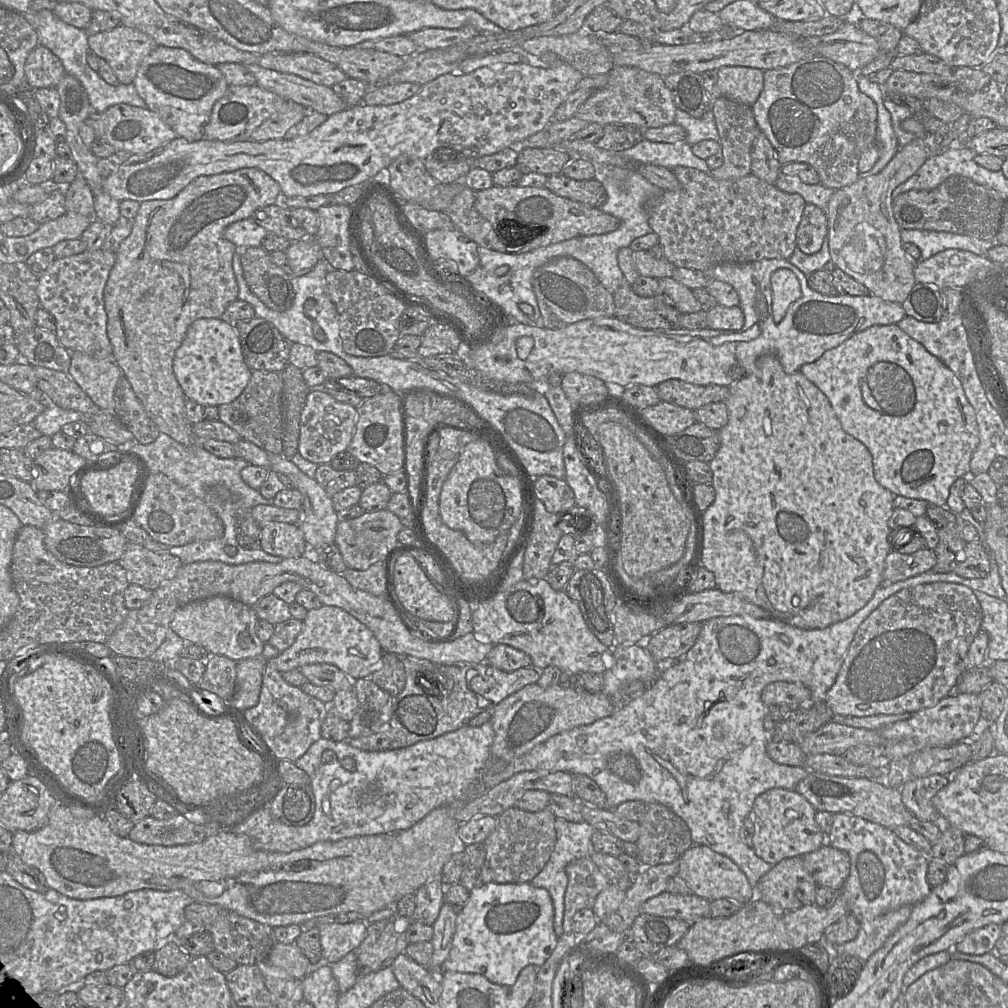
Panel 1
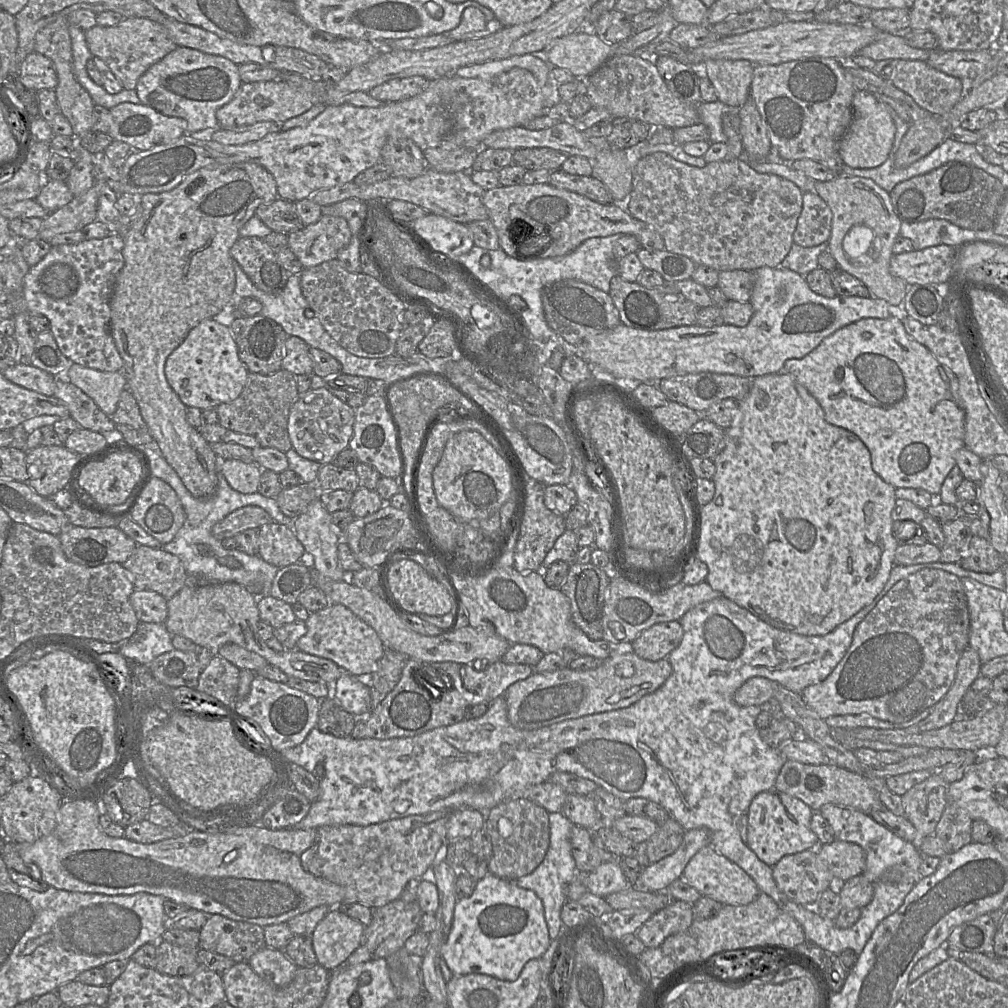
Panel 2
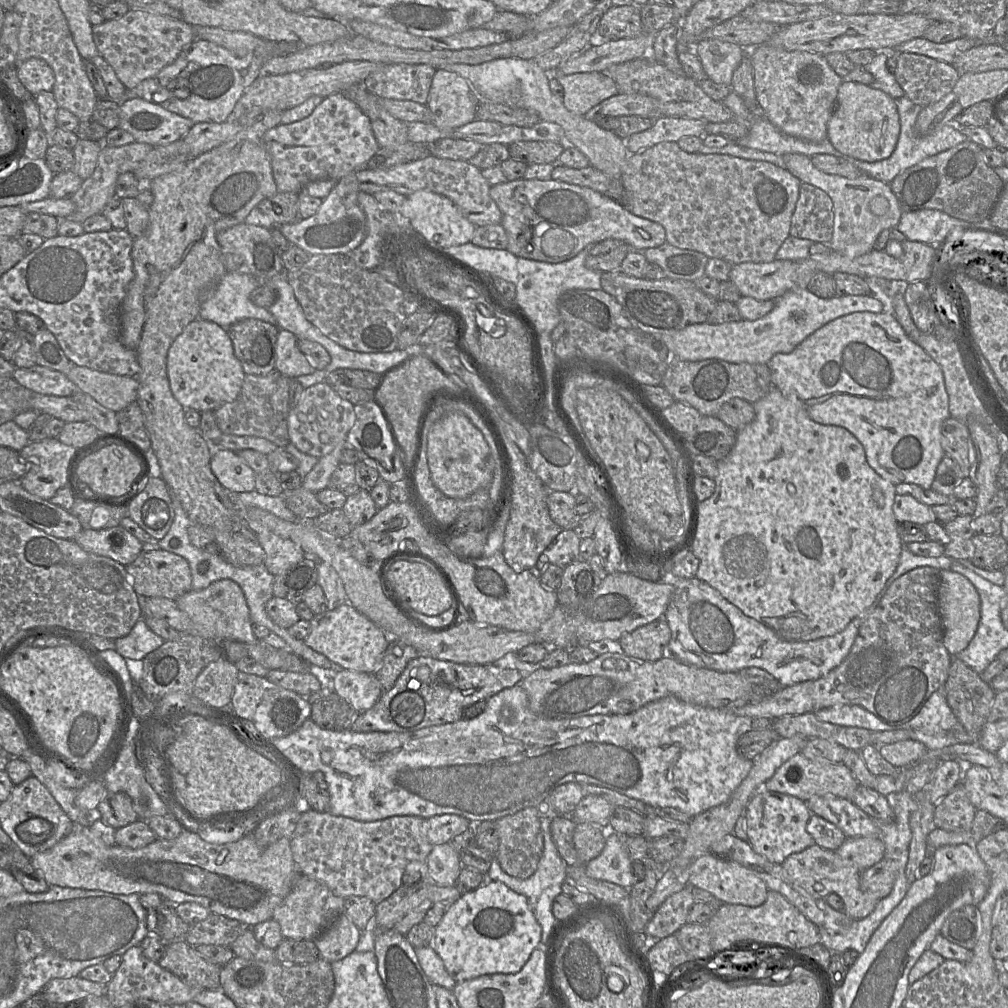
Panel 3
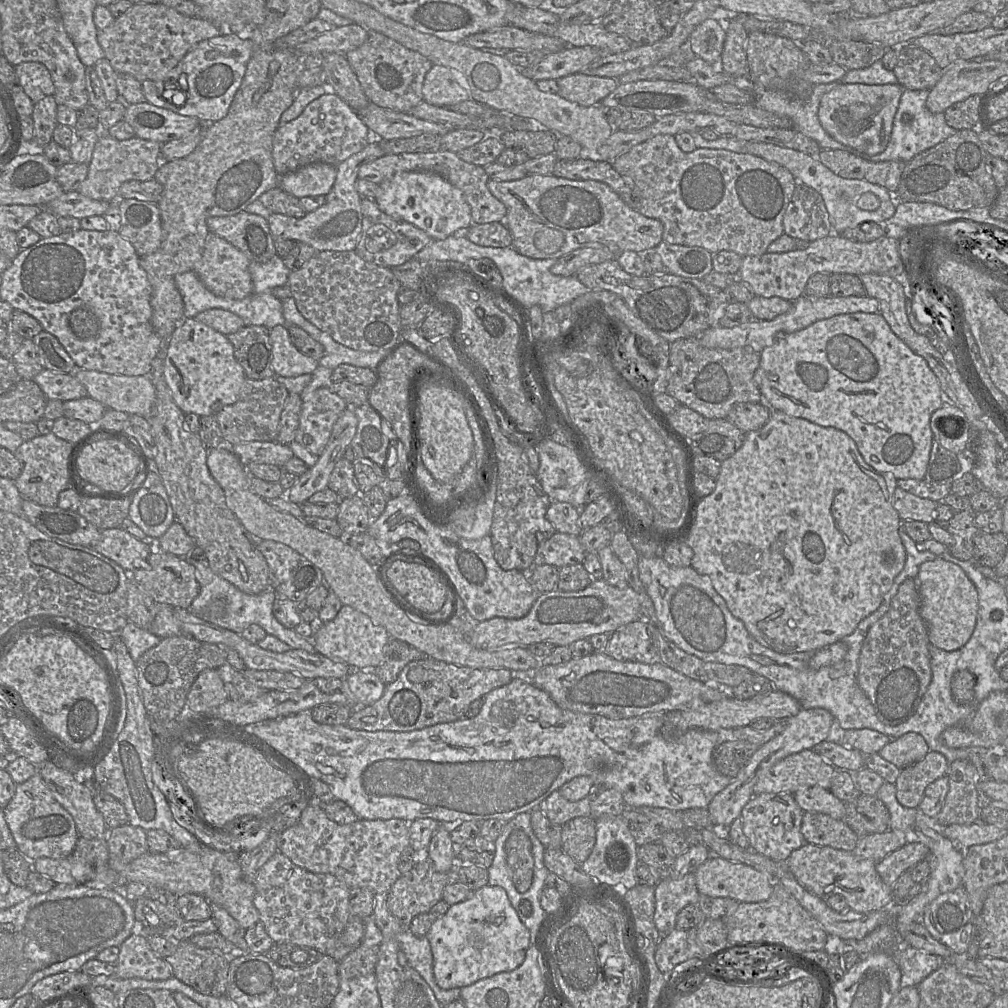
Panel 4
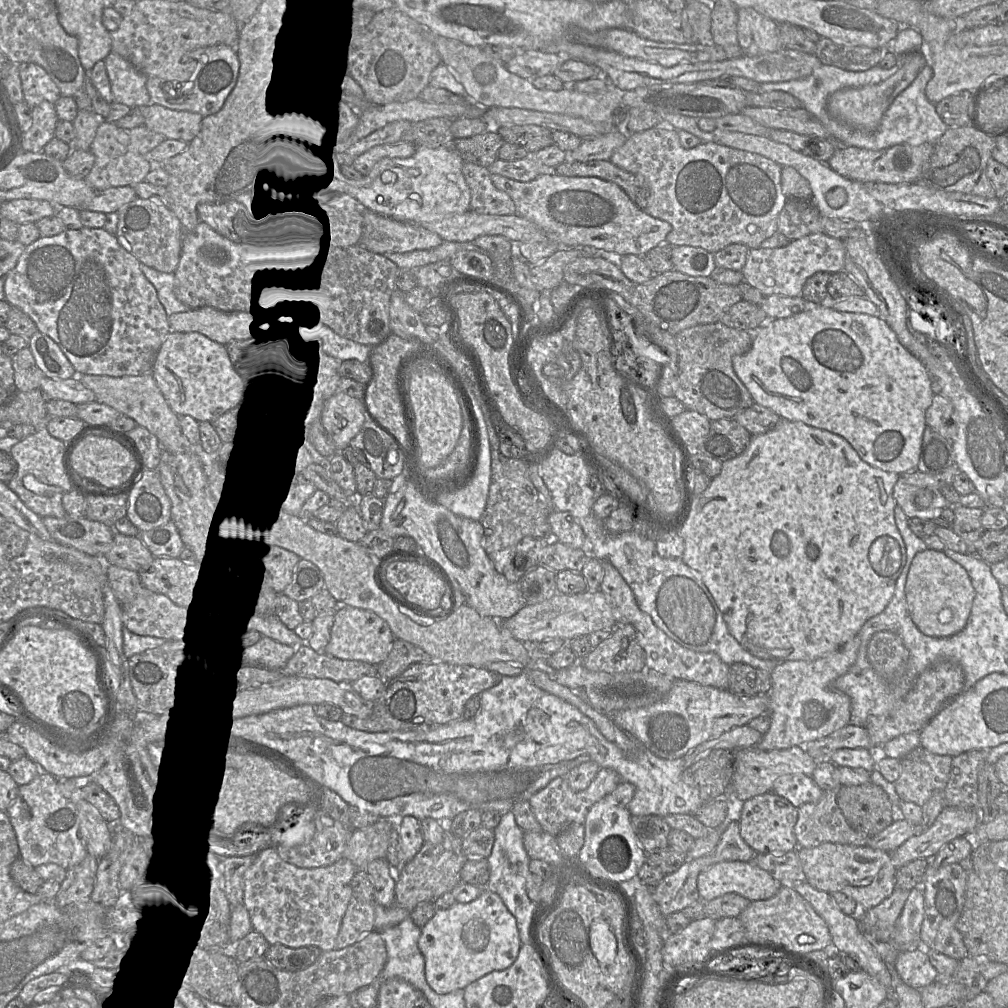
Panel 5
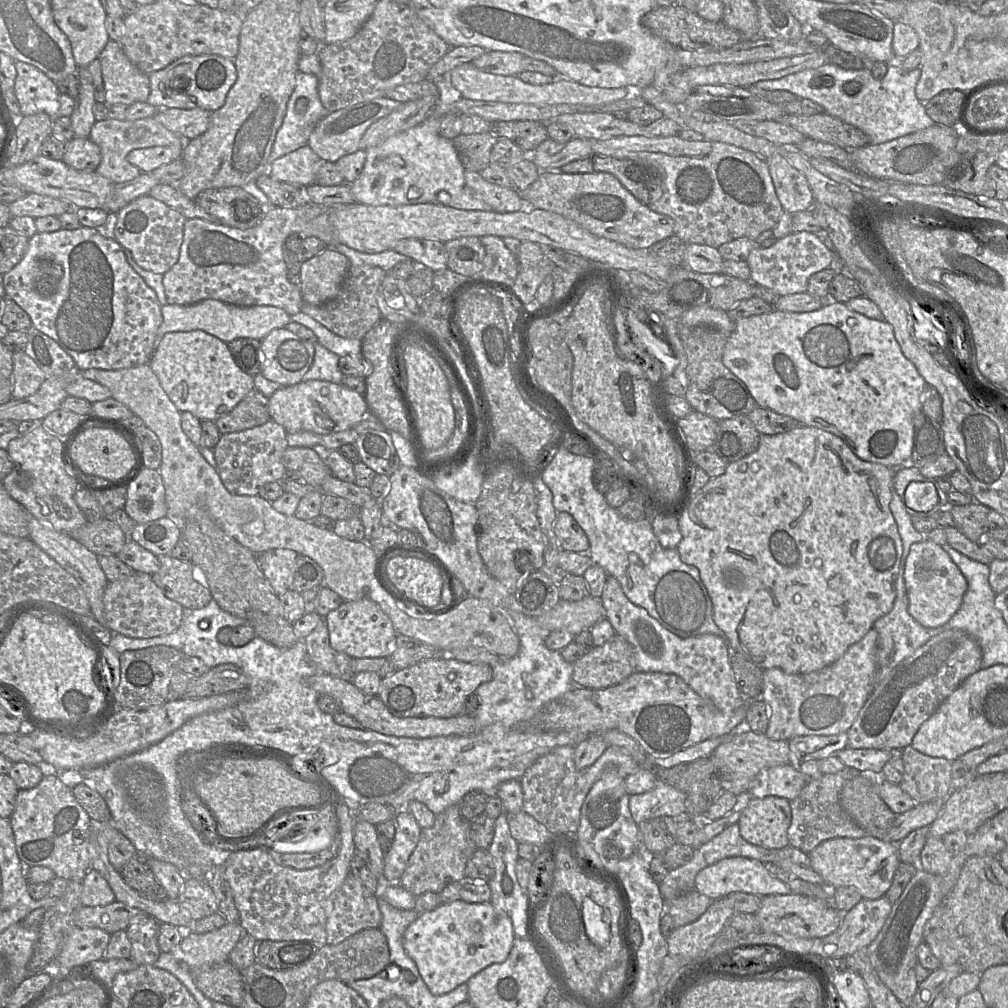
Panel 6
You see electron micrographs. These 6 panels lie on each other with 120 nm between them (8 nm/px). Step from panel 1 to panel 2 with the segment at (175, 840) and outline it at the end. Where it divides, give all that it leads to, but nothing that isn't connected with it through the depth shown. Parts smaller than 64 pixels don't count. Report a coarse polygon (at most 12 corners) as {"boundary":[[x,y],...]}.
{"boundary":[[144,819],[125,827],[123,837],[149,844],[185,836],[181,821],[161,827]]}

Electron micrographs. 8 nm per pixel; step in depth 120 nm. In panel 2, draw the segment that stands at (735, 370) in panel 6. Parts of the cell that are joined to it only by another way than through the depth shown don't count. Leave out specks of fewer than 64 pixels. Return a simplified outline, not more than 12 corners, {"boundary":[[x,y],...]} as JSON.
{"boundary":[[897,316],[790,373],[895,488],[938,497],[965,447],[955,374]]}

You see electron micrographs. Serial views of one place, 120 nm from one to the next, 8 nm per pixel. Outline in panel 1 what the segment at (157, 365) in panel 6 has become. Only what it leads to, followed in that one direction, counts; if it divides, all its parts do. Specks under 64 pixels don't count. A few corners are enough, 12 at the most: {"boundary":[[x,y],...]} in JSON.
{"boundary":[[198,319],[175,352],[187,400],[234,401],[252,373],[235,325]]}

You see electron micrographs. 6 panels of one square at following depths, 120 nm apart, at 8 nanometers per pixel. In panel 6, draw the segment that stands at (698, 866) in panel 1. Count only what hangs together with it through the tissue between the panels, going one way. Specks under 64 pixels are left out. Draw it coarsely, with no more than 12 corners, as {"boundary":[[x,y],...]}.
{"boundary":[[724,858],[702,869],[694,889],[712,901],[731,893],[787,895],[764,863]]}

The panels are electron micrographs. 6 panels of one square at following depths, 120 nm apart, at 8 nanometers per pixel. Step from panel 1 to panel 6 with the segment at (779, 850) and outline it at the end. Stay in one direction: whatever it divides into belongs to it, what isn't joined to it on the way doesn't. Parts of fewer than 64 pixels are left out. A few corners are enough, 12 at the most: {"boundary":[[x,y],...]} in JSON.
{"boundary":[[782,797],[749,798],[738,825],[748,843],[789,846],[792,813]]}

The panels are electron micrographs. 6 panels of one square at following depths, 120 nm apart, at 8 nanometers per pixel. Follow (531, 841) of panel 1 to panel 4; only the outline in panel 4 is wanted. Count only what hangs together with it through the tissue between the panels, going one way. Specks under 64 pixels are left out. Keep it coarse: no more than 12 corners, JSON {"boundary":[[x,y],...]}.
{"boundary":[[520,829],[505,842],[506,862],[519,892],[534,876],[530,838]]}

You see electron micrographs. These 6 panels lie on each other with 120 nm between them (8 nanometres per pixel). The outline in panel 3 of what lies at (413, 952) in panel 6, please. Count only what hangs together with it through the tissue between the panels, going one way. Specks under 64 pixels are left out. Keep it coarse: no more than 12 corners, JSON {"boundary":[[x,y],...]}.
{"boundary":[[488,880],[432,947],[459,983],[515,974],[540,944],[527,898]]}

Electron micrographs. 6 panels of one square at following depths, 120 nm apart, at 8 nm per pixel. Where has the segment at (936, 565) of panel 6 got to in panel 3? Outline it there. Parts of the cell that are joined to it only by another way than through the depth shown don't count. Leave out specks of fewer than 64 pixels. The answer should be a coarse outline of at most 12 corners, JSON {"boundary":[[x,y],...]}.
{"boundary":[[952,570],[939,571],[943,643],[955,656],[974,637],[980,596]]}

